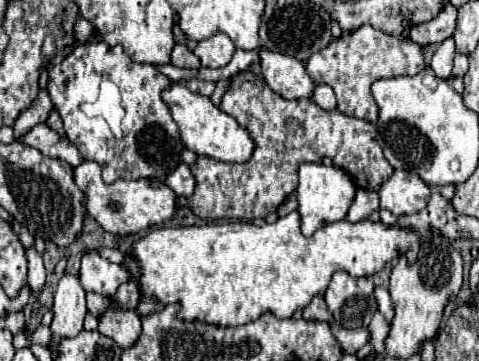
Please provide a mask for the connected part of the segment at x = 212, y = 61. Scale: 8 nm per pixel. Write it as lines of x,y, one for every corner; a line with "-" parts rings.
217,32
211,38
205,38
197,42
193,54
201,60
201,66
205,68
223,68
235,52
235,46
229,36

